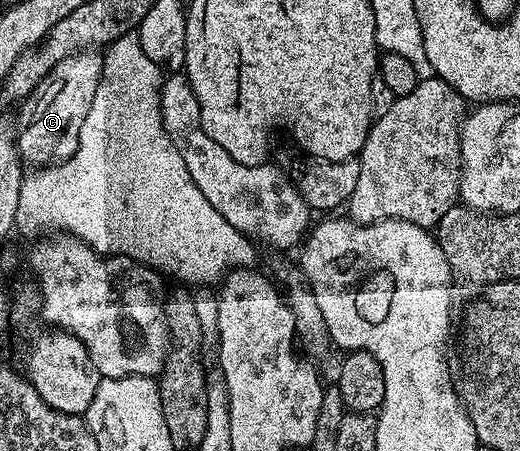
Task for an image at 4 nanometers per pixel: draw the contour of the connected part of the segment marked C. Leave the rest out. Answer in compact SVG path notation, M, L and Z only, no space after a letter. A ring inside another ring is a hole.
M84 50L66 56L53 66L53 70L49 70L49 74L45 74L45 78L41 78L41 82L37 82L35 89L22 101L18 109L17 143L19 155L28 165L63 164L77 150L81 126L85 122L85 114L89 114L93 106L93 94L97 94L103 69L103 56L97 53Z

